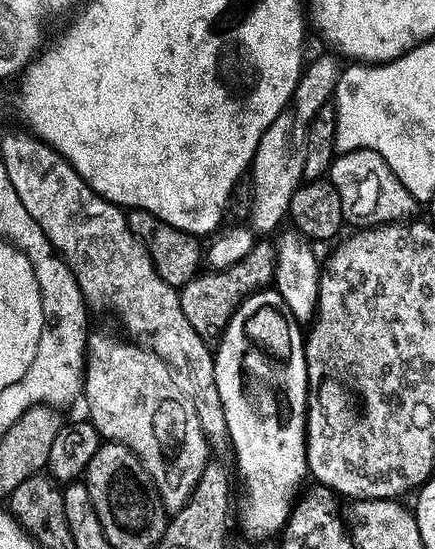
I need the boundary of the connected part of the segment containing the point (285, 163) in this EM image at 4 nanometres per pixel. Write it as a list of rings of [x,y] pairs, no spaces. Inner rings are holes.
[[[328,54],[315,61],[313,59],[306,66],[289,107],[276,118],[262,137],[260,146],[257,147],[250,171],[250,181],[253,186],[251,219],[283,218],[284,220],[290,215],[292,198],[304,182],[305,155],[308,154],[308,130],[316,114],[333,101],[342,73],[339,57]]]

